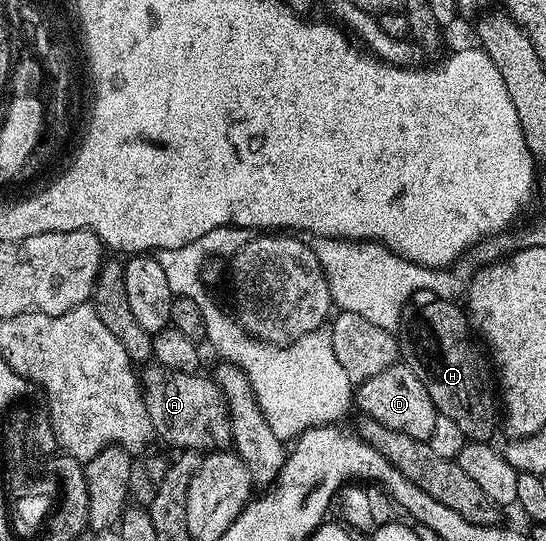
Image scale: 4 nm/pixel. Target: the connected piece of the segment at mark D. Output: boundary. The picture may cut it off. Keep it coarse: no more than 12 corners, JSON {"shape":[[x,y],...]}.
{"shape":[[403,362],[355,388],[355,408],[428,441],[439,414]]}

